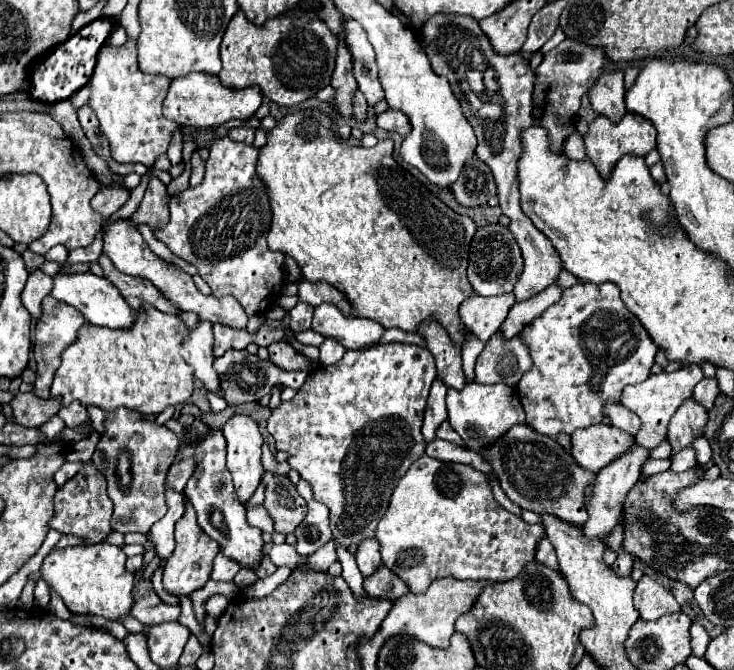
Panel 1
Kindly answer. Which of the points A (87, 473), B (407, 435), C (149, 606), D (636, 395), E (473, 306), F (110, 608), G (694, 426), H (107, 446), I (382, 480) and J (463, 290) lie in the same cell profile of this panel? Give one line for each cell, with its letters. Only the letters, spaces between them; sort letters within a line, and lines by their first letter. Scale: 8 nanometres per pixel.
A
B I
C
D
E
F
G
H
J

